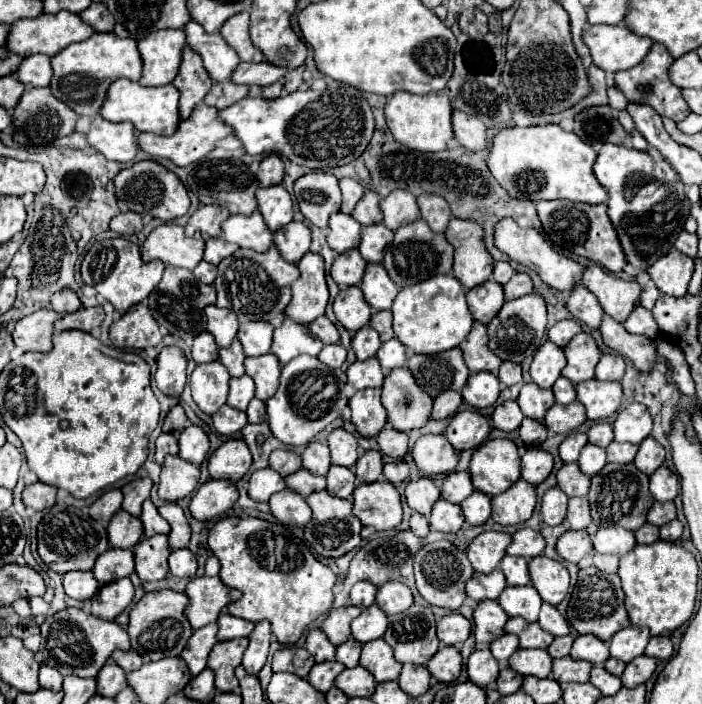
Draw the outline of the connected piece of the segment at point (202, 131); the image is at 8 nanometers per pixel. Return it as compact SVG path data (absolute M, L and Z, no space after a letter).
M198 103L198 107L194 107L190 119L182 121L182 127L178 127L178 131L170 137L164 135L150 135L150 133L140 133L138 135L138 147L146 153L150 153L152 157L164 157L170 159L174 165L184 167L190 165L194 161L200 161L202 157L206 157L220 139L232 135L232 127L226 125L220 117L218 117L218 109L206 105L206 103Z

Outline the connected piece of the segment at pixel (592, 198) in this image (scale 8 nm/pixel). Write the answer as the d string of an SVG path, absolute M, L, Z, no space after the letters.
M560 125L544 127L512 127L502 129L492 143L488 167L494 179L516 199L568 199L590 205L606 203L608 193L594 177L592 165L596 151L576 133L564 131Z

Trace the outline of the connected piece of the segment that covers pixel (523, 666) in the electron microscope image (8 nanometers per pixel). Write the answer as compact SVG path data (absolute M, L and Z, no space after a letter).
M518 649L510 659L508 667L518 671L520 675L534 675L534 677L548 677L552 671L552 659L544 649Z

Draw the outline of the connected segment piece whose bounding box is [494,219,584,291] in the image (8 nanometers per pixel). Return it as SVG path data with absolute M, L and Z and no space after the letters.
M502 219L496 225L494 241L496 241L496 247L502 253L506 253L512 259L516 259L518 263L534 269L540 275L540 279L544 283L548 283L552 289L556 289L556 291L572 291L580 283L580 275L582 275L584 267L580 263L576 263L576 261L560 255L558 251L554 251L550 247L550 243L536 229L522 229L514 219Z

